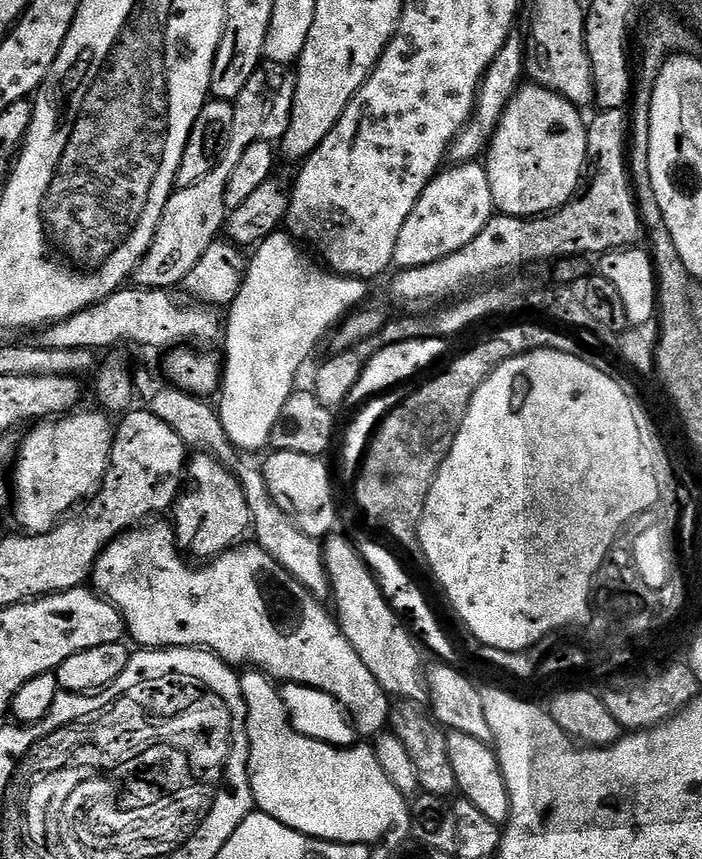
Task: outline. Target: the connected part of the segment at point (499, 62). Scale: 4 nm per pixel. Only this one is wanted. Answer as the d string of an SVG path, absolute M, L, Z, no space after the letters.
M513 34L508 37L502 50L498 50L498 58L494 58L494 62L490 62L480 83L480 89L476 92L476 109L472 111L472 116L466 122L466 126L456 135L454 142L448 148L448 160L453 165L479 161L487 153L488 145L492 143L494 134L500 125L502 114L506 110L510 98L514 98L516 91L521 88L525 76L526 40L523 35Z

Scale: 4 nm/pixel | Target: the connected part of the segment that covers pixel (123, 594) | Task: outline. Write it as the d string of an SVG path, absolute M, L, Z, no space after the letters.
M148 522L143 526L137 526L131 531L123 532L116 540L110 542L110 546L106 546L106 550L102 550L102 554L98 558L98 562L92 567L90 584L95 591L99 592L105 600L111 602L124 616L124 627L129 637L140 643L139 647L144 650L155 650L157 648L205 648L208 652L213 652L215 656L222 659L233 666L241 666L240 664L251 665L253 669L259 670L265 676L276 682L287 682L289 684L307 684L312 688L322 688L329 693L333 693L337 702L340 703L344 711L350 717L357 733L361 737L369 736L375 738L381 732L388 728L388 714L390 711L390 697L379 684L372 682L363 684L356 675L366 673L366 666L362 662L362 658L358 658L358 653L354 650L354 646L350 646L348 639L342 634L339 623L331 611L328 612L323 608L321 601L317 597L310 594L310 590L306 590L306 586L302 586L302 582L294 579L289 572L286 571L279 562L270 554L266 554L266 550L262 550L259 544L255 542L241 542L228 552L224 552L221 556L217 556L214 560L201 563L193 570L193 565L182 555L177 543L176 533L171 527L168 528L164 524L156 524L160 522Z

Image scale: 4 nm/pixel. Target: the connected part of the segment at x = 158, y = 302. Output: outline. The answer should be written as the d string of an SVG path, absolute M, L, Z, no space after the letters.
M125 286L102 302L65 320L45 327L39 343L54 350L112 348L115 344L141 344L144 348L171 350L181 346L212 346L222 336L222 316L215 307L203 302L179 304L173 293L159 288Z

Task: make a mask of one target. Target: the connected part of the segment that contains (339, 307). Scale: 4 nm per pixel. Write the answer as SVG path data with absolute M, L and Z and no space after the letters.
M281 230L270 234L270 238L266 238L261 244L256 245L251 253L250 259L247 261L244 269L244 282L238 294L232 299L230 307L226 312L226 329L222 338L224 344L224 352L222 351L222 383L218 393L218 411L220 421L226 430L226 434L230 438L230 442L235 448L239 448L241 453L253 454L259 448L268 448L272 443L272 431L278 422L278 414L282 414L282 408L286 406L286 402L292 397L293 392L297 391L296 375L304 368L304 363L312 356L312 351L320 344L320 339L324 335L331 333L349 314L357 311L361 307L360 304L368 296L369 285L362 280L356 280L353 276L339 276L337 272L329 270L327 267L321 266L319 263L312 264L312 260L300 248L301 245L287 231Z

